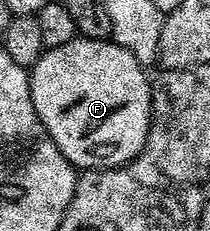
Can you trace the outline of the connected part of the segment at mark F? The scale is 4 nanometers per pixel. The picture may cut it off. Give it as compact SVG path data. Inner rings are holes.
M79 35L73 37L68 43L64 43L64 47L46 49L36 59L34 65L30 66L28 72L30 75L32 107L36 107L36 115L42 126L48 131L52 143L56 143L56 147L64 155L64 159L68 159L71 165L82 171L88 169L119 169L121 165L126 165L138 158L144 143L148 139L148 131L150 130L150 86L152 81L149 76L146 78L147 70L138 62L136 55L132 55L132 51L120 47L113 39L97 41L91 37Z

